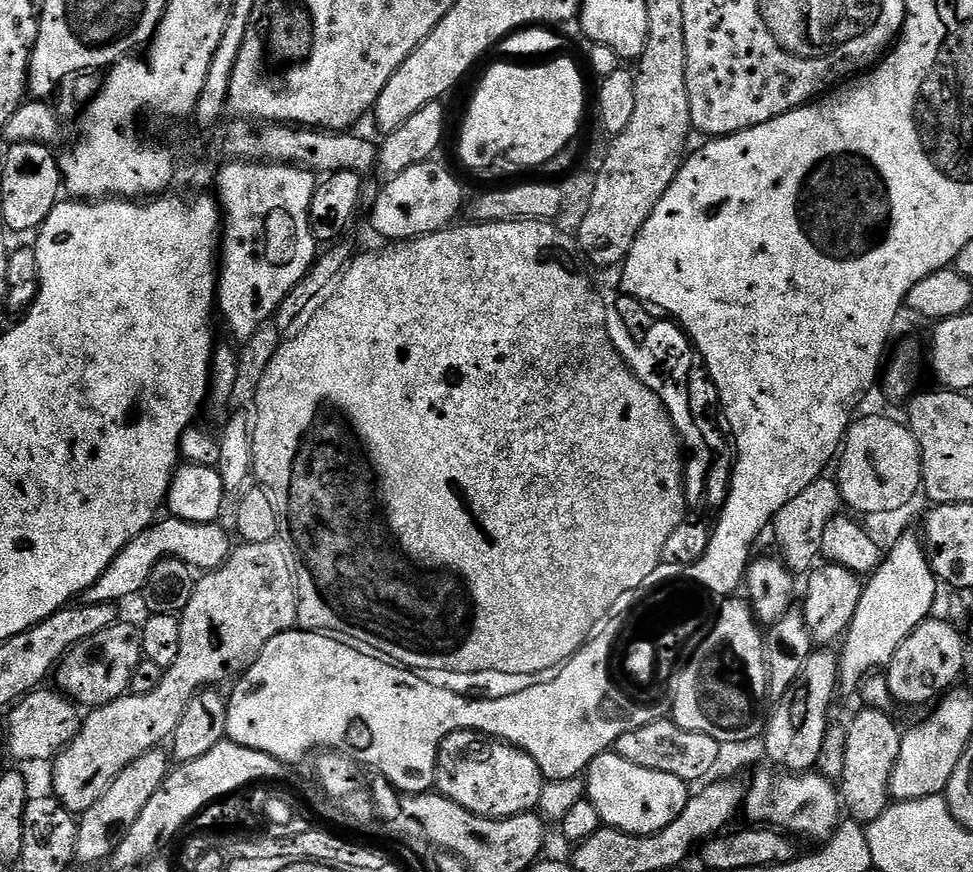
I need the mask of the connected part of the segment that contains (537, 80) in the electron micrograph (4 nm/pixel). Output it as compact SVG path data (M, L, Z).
M552 58L535 66L525 66L520 62L500 62L484 76L484 81L476 88L468 113L464 116L464 129L460 132L460 160L468 168L488 168L499 160L505 160L516 168L539 169L562 146L577 139L580 119L584 116L584 80L580 68L572 60Z

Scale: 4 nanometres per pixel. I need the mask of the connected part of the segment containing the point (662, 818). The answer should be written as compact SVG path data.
M614 750L604 752L588 768L586 773L586 799L598 810L601 825L617 828L632 836L649 836L660 832L686 806L690 795L689 785L674 774L662 774L658 770L646 770L626 762Z

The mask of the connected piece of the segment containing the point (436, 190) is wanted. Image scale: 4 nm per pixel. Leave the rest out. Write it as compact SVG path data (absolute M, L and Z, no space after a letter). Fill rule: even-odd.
M429 162L410 166L410 170L393 176L387 181L389 184L377 196L376 202L372 206L372 228L378 235L385 236L388 242L416 240L419 236L440 232L455 221L452 219L459 214L460 207L464 204L464 192L460 189L459 182L452 177L451 170L436 163Z

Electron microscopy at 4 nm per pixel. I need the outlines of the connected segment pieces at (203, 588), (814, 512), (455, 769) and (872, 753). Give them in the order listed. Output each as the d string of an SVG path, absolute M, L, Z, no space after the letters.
M280 538L257 544L241 543L221 568L203 573L196 581L190 606L186 606L186 610L179 615L182 650L178 650L178 659L174 666L165 668L158 690L145 696L129 694L101 708L91 709L83 717L76 737L65 746L64 751L51 765L51 791L62 807L73 814L90 810L90 806L94 806L94 802L98 802L98 798L106 794L110 782L114 782L114 778L118 778L118 774L122 774L122 770L126 770L126 766L130 766L134 758L146 754L151 748L161 747L171 737L186 706L196 697L197 692L209 686L220 686L216 684L222 683L223 680L232 682L243 676L248 667L260 657L270 638L283 632L291 632L297 627L297 599L294 557L289 545Z
M832 478L810 482L810 486L802 490L802 494L790 498L790 502L786 502L782 510L778 510L778 514L772 519L770 532L776 535L776 544L780 547L779 559L784 561L789 572L807 574L812 571L814 565L821 559L822 534L826 534L826 526L830 526L832 519L841 515L841 512L840 487Z
M475 730L450 733L436 755L435 791L487 819L508 819L533 811L540 803L545 783L538 762L530 754Z
M865 707L859 711L852 725L848 724L846 728L846 762L843 763L842 776L838 781L838 791L843 811L862 826L869 826L875 820L883 821L884 811L888 809L890 774L896 765L902 732L896 729L888 712Z

